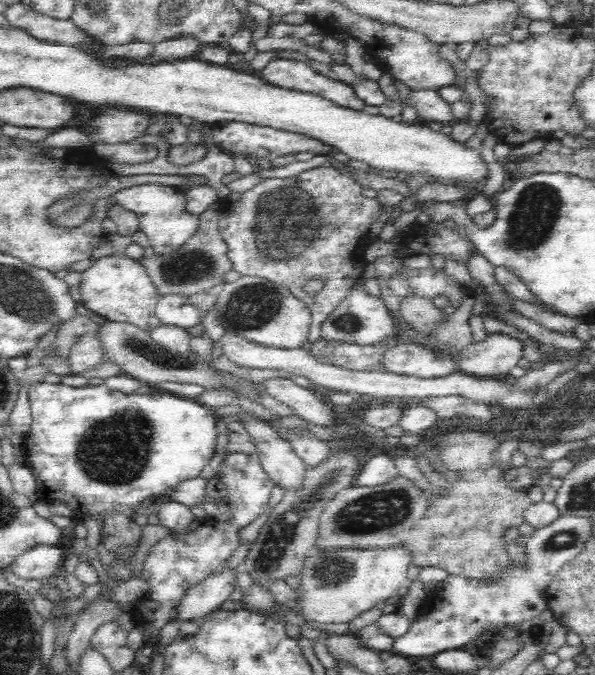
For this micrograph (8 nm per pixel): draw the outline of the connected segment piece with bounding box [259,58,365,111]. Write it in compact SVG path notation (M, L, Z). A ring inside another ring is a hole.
M274 58L259 75L268 84L323 96L344 108L361 111L365 106L351 84L322 75L304 61Z

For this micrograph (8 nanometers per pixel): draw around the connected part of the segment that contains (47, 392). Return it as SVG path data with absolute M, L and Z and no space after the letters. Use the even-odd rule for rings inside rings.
M46 382L32 383L29 390L30 407L32 408L32 426L30 432L23 439L21 448L24 453L24 464L26 468L32 471L36 477L36 483L39 484L40 496L47 502L65 502L72 508L75 515L86 516L86 514L94 514L94 512L101 512L105 516L101 527L101 543L104 548L108 548L110 552L121 552L121 556L125 558L126 562L130 561L131 554L126 551L130 544L138 544L141 537L141 527L130 520L130 515L134 514L139 508L139 504L150 498L150 496L164 495L174 489L180 482L200 476L200 472L208 466L210 460L216 453L216 445L219 432L216 430L216 422L218 416L212 410L204 407L199 402L192 399L176 398L172 394L123 394L109 390L105 384L100 386L84 386L83 388L71 388L66 384L46 384ZM114 448L122 448L122 452L114 458Z

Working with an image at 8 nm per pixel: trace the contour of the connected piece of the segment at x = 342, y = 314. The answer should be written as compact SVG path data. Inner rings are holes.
M366 263L364 272L354 282L348 296L344 296L336 308L330 312L326 320L322 320L321 337L327 340L339 340L340 342L358 342L362 345L380 343L382 340L389 340L391 335L398 334L395 328L395 319L391 310L388 309L384 299L377 295L372 295L364 289L364 283L369 278L375 278L374 265Z

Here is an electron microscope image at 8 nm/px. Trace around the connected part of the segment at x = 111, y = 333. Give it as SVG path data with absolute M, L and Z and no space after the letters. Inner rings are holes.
M104 321L96 331L96 337L103 350L104 361L116 364L121 369L122 375L132 376L140 382L156 384L156 382L172 382L177 384L196 384L213 390L219 387L228 387L236 395L244 396L252 401L260 399L260 384L241 380L229 373L213 370L209 362L201 360L198 356L191 354L166 354L164 350L156 347L150 338L150 331L138 328L130 323Z

